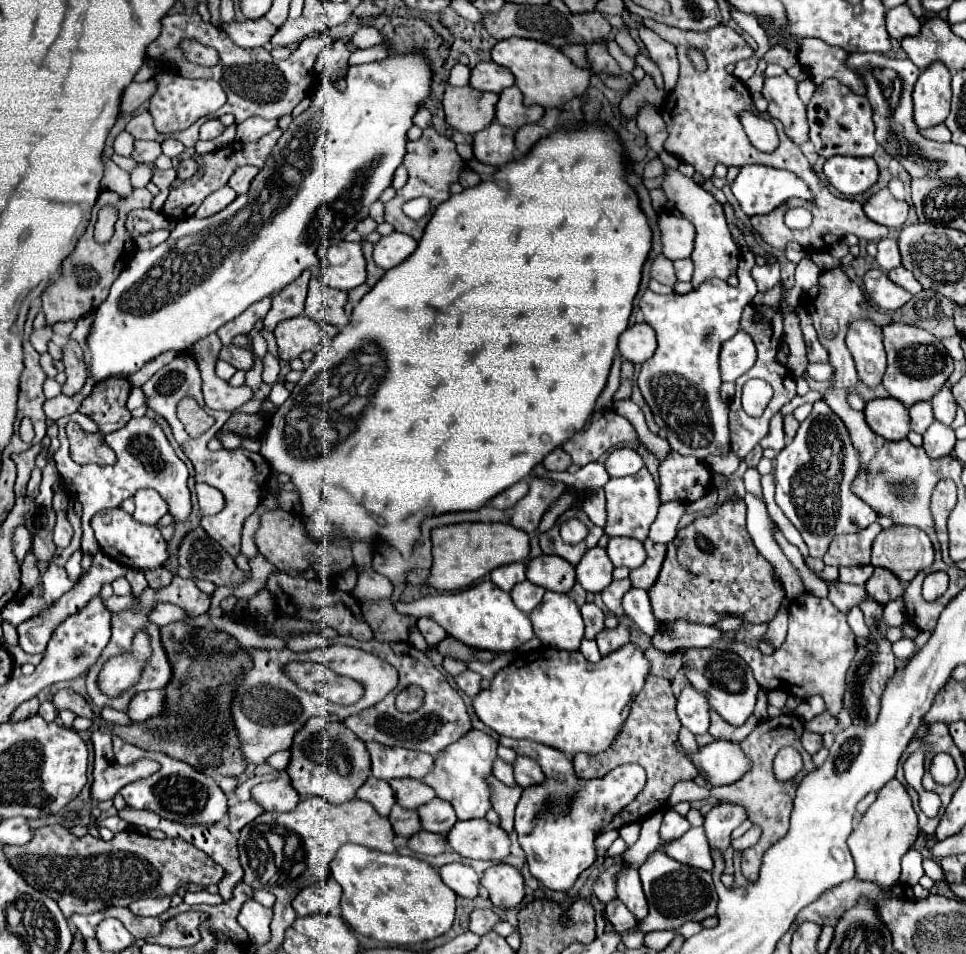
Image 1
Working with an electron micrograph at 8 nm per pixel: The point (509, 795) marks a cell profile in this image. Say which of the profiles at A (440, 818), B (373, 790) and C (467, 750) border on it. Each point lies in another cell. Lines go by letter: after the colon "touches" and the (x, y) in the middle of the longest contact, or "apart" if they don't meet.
A: apart
B: apart
C: touches (491, 790)

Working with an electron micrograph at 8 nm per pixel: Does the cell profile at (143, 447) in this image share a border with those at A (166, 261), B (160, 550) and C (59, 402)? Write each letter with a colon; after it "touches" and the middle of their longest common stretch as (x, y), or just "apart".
A: apart
B: touches (91, 526)
C: touches (67, 415)

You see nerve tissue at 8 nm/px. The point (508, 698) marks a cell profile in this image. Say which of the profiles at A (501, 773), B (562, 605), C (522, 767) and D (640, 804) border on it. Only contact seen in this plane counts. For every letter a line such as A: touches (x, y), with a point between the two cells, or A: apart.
A: apart
B: touches (559, 648)
C: apart
D: touches (622, 727)

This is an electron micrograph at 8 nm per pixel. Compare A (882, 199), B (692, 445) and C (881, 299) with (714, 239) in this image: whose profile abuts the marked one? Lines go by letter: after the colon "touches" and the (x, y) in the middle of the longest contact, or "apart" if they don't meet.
A: apart
B: touches (710, 279)
C: apart

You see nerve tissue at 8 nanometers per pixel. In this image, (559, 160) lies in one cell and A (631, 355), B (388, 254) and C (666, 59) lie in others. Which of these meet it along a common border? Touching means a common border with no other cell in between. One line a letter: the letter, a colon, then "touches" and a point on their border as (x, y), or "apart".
A: touches (618, 340)
B: touches (405, 258)
C: apart

